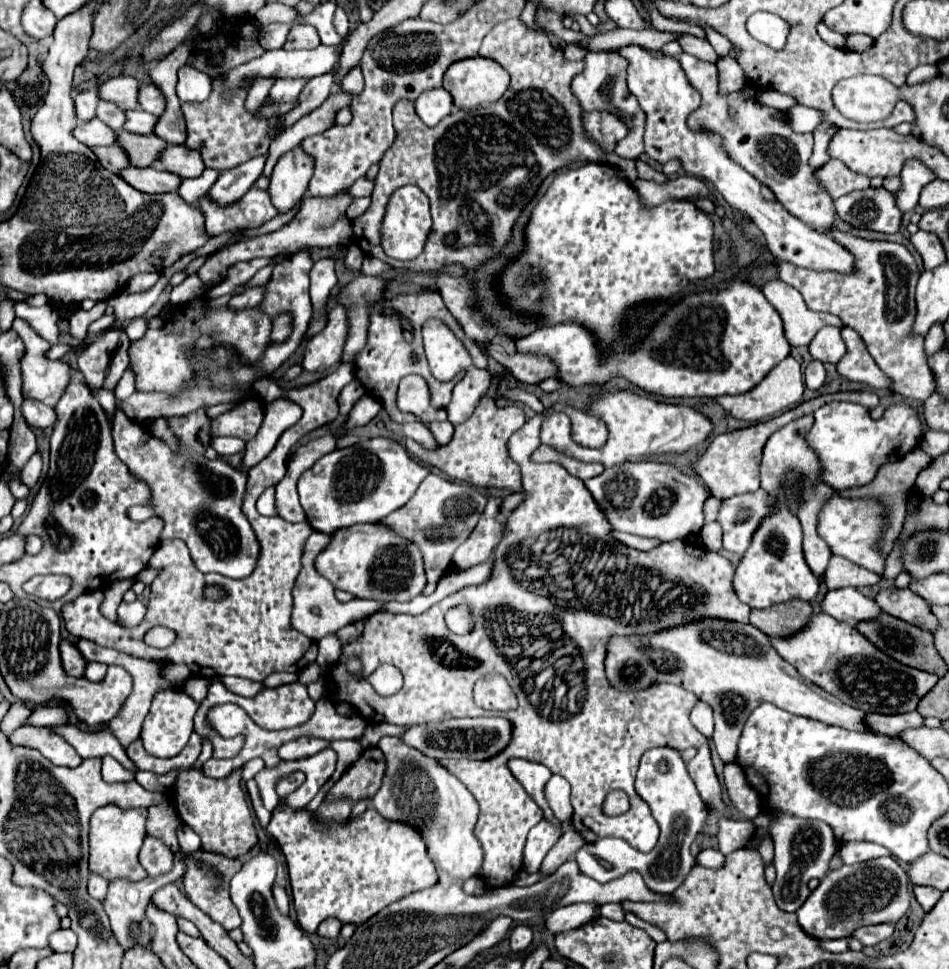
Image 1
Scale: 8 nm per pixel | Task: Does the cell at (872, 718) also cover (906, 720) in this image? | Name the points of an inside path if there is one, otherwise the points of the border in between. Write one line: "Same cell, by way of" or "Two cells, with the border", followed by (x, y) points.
Same cell, by way of (889, 720)

